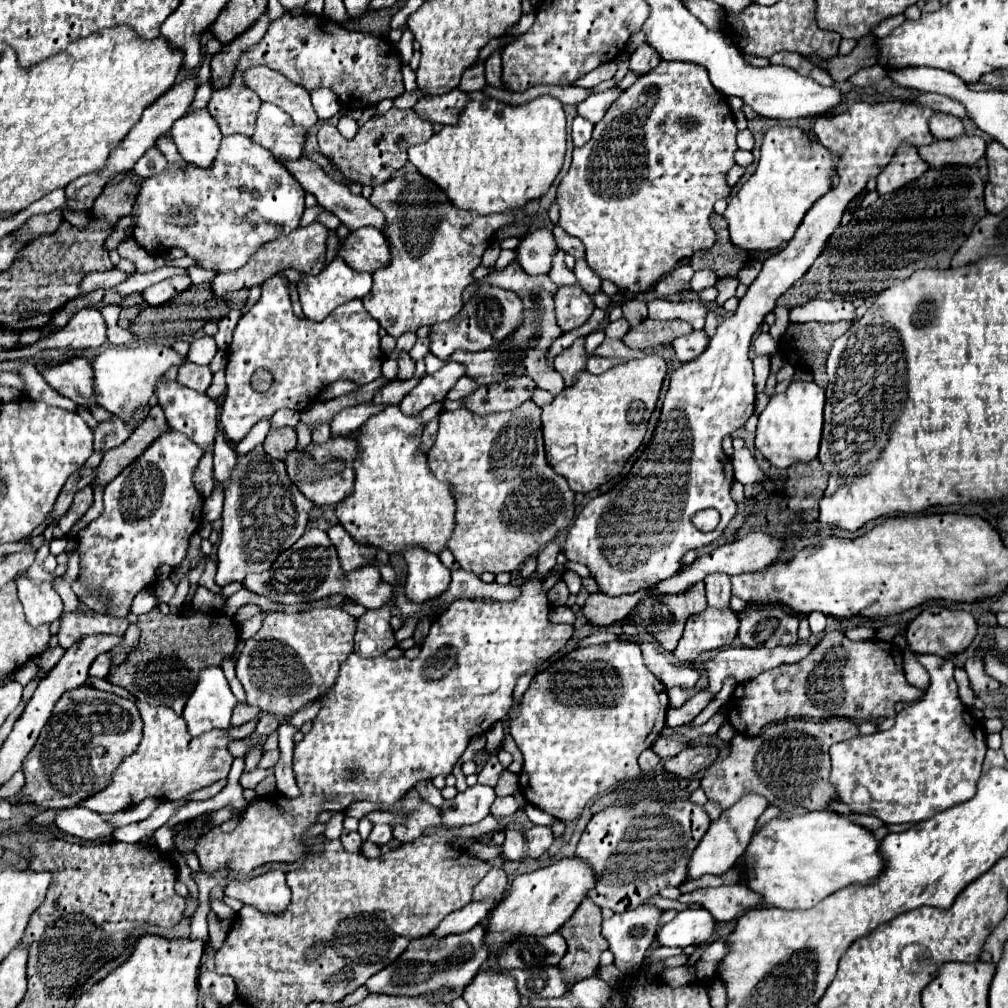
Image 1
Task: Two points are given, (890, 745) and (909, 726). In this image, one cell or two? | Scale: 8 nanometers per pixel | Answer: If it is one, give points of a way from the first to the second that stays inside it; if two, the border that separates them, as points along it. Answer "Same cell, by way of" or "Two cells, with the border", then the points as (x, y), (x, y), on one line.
Same cell, by way of (898, 743), (898, 728)

